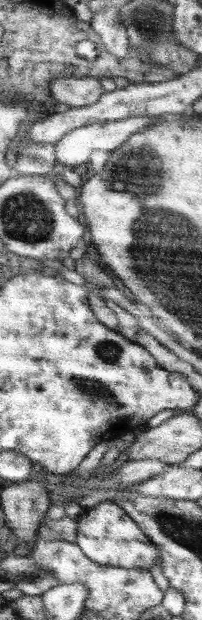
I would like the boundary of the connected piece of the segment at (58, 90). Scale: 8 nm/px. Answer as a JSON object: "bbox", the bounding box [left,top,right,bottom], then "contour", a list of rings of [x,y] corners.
{"bbox":[52,76,106,108],"contour":[[[75,76],[52,80],[52,96],[57,103],[71,108],[81,108],[95,104],[106,90],[99,79]]]}

